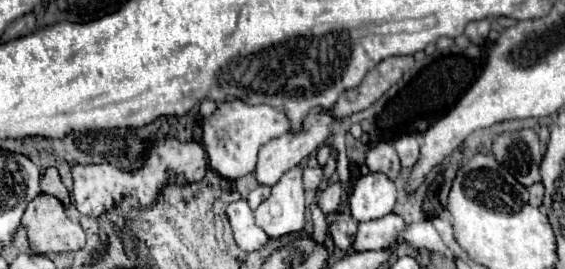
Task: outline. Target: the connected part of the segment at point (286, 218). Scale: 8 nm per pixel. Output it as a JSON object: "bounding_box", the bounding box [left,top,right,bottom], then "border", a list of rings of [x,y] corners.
{"bounding_box":[255,166,305,240],"border":[[[301,166],[285,172],[273,186],[271,196],[255,210],[257,224],[271,240],[305,230],[305,194],[301,184]]]}

